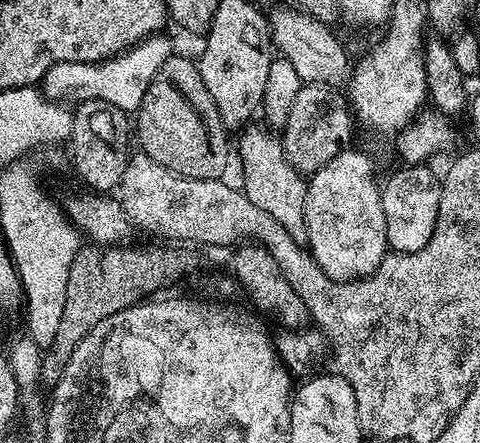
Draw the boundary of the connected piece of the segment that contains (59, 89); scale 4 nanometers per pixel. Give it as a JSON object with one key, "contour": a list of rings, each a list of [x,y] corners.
{"contour":[[[154,35],[143,39],[132,49],[126,49],[125,52],[117,54],[116,57],[109,57],[106,61],[96,63],[79,63],[78,61],[60,61],[55,63],[48,69],[45,76],[41,78],[39,85],[46,97],[56,99],[61,103],[69,103],[74,97],[74,102],[83,101],[102,101],[103,103],[111,103],[115,107],[119,107],[124,113],[136,114],[137,108],[143,103],[143,95],[147,95],[147,87],[151,87],[151,79],[155,79],[155,75],[159,75],[159,71],[163,67],[163,63],[167,63],[167,59],[174,56],[173,41],[166,35]]]}

